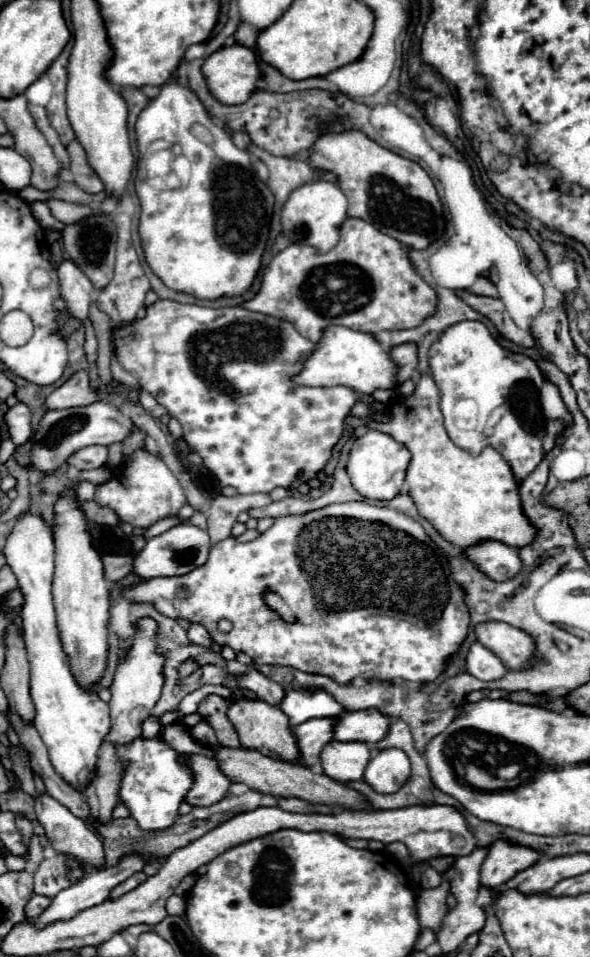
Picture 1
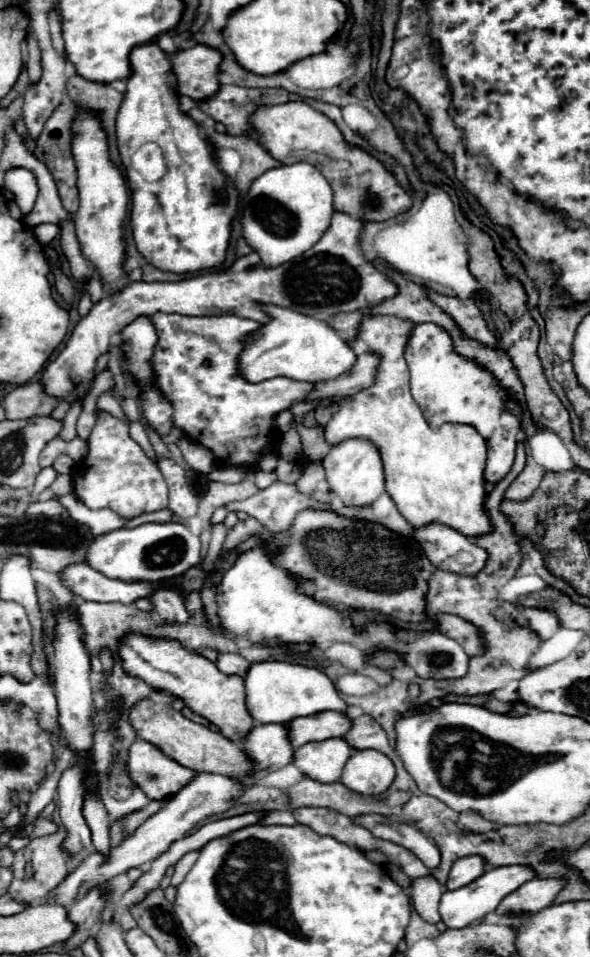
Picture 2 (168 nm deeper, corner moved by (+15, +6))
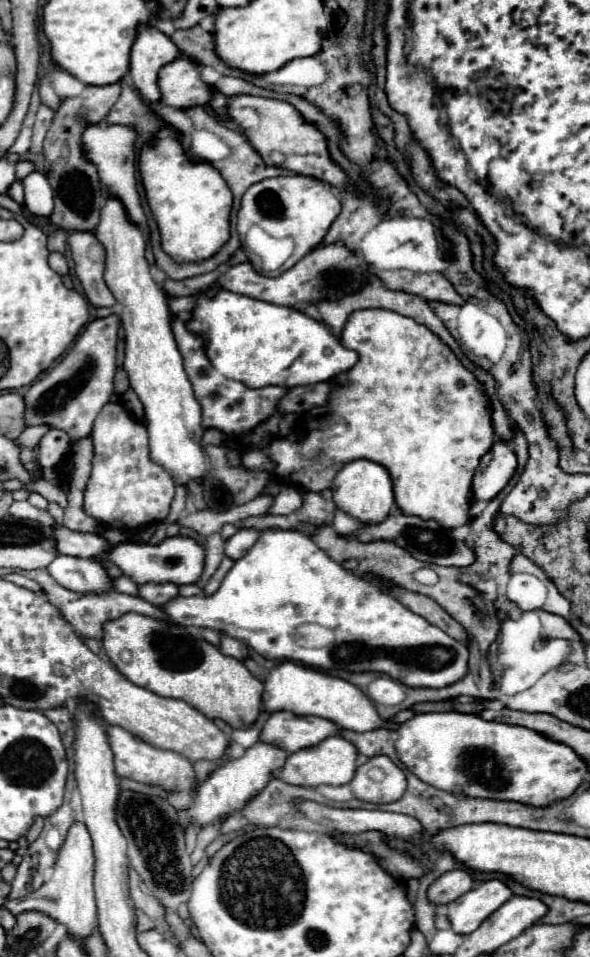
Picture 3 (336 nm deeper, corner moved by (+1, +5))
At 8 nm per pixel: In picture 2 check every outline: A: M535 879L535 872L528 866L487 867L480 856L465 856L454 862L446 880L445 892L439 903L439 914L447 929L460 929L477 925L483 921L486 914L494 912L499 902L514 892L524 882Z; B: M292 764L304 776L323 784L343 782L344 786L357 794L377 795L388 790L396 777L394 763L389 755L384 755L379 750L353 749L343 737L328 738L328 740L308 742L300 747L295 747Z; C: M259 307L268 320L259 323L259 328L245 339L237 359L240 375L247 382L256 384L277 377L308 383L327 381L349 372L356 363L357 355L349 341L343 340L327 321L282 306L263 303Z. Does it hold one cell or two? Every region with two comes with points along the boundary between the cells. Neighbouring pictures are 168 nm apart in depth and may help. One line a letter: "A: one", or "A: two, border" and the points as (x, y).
A: two, border (487, 867), (479, 876), (467, 884), (455, 889), (445, 890)
B: two, border (354, 750), (343, 766), (339, 781)
C: one

